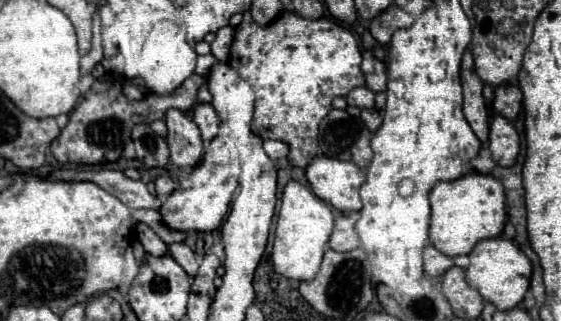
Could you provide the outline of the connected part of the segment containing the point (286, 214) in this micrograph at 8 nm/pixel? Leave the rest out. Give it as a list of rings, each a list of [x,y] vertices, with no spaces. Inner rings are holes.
[[[289,182],[285,186],[275,228],[275,238],[271,252],[271,261],[277,274],[291,280],[313,280],[317,268],[321,266],[329,236],[333,232],[333,214],[331,208],[319,200],[307,186],[299,182]]]

